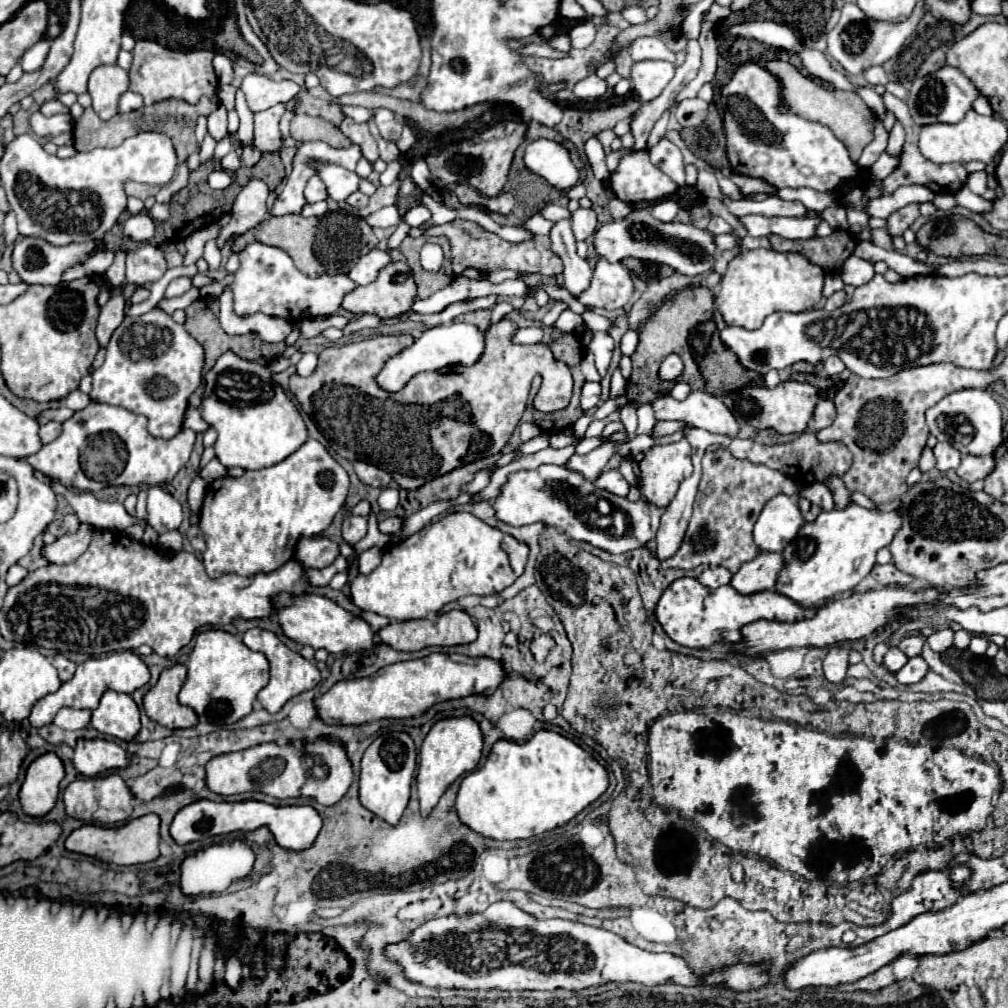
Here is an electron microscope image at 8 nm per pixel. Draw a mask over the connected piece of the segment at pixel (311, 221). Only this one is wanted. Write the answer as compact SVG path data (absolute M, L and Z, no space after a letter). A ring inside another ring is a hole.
M333 211L333 213L327 213L323 215L323 219L319 217L301 217L301 215L283 215L283 217L269 217L265 221L261 221L259 225L255 225L253 229L249 229L247 233L239 235L233 243L231 243L231 249L233 253L241 253L249 243L253 241L259 241L259 243L265 243L265 245L273 245L273 247L279 247L283 249L293 261L295 261L295 267L309 275L309 277L319 277L319 275L339 275L339 273L349 273L351 267L355 265L355 261L359 261L361 255L365 255L367 251L371 251L373 247L377 247L377 237L373 233L373 229L367 225L365 219L357 217L357 215L351 215L347 211Z

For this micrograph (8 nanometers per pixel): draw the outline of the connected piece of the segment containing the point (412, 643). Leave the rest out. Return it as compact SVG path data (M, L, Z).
M453 609L453 611L437 615L435 619L409 619L409 621L389 623L377 631L377 637L381 643L385 643L393 649L399 649L399 651L421 651L425 647L435 647L435 645L437 647L451 647L451 645L471 643L477 639L477 629L465 611Z

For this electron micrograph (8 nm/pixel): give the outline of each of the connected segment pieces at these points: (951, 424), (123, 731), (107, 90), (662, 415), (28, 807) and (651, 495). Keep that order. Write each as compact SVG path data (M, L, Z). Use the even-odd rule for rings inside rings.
M963 389L943 397L937 405L933 405L927 411L927 425L931 435L937 437L937 441L947 441L961 453L993 455L1003 441L1001 439L1001 433L1003 433L1001 409L997 401L991 397L991 393L985 389Z
M107 691L91 715L91 727L103 735L131 741L141 729L139 707L131 695Z
M101 65L89 77L89 95L93 111L103 119L117 115L119 97L129 89L129 75L119 65Z
M693 391L685 401L672 401L666 395L652 403L657 420L683 420L693 427L707 429L711 433L735 437L739 433L739 423L733 413L723 405L721 399L709 395L707 391Z
M45 753L27 767L27 775L19 791L25 815L43 817L53 809L63 775L63 763L55 753Z
M681 439L671 445L655 445L643 455L637 473L641 491L651 503L665 507L675 497L679 483L693 471L691 445Z

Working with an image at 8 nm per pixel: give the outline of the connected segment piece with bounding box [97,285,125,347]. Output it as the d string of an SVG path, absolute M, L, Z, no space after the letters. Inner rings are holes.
M121 285L111 291L109 301L101 307L101 313L99 313L97 339L101 347L107 347L111 333L121 325L123 317L125 317L125 297L123 297L123 285Z

